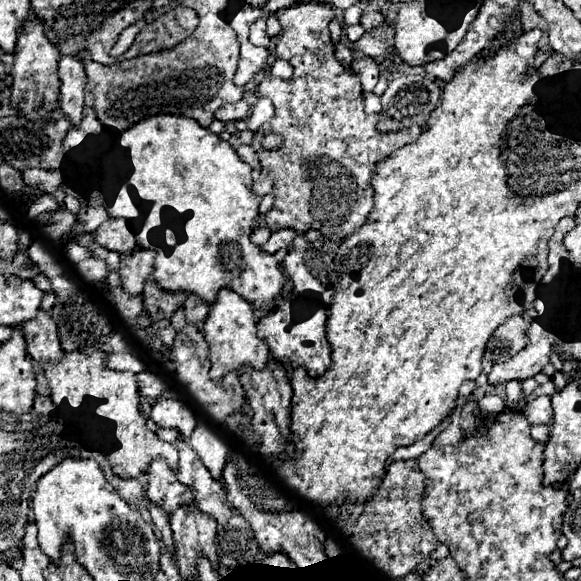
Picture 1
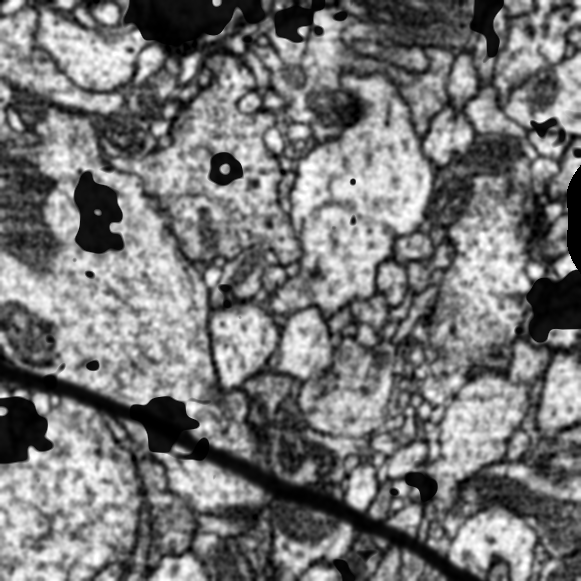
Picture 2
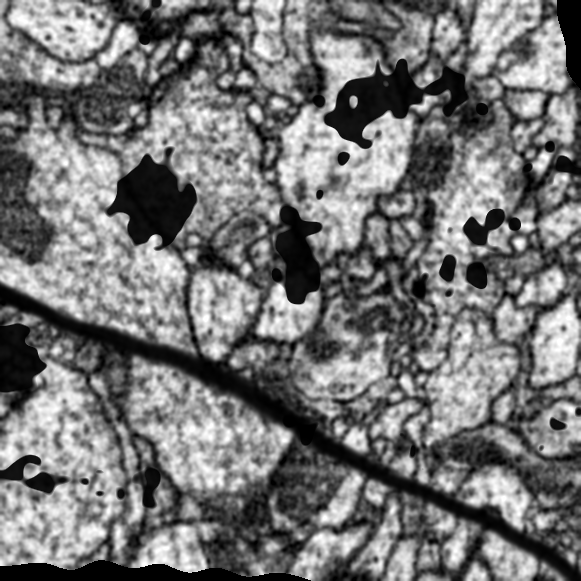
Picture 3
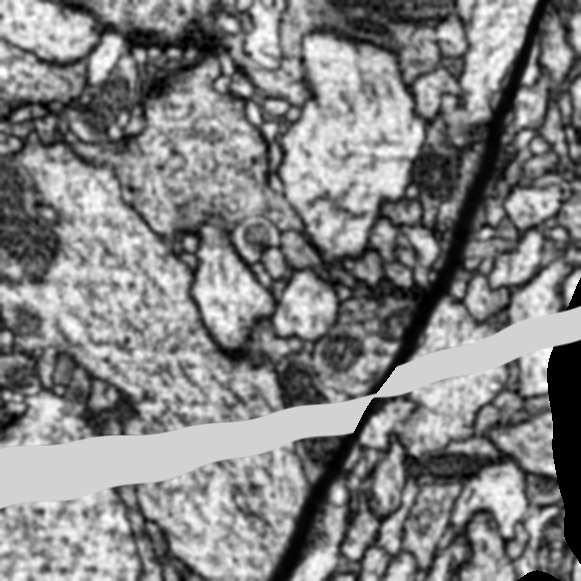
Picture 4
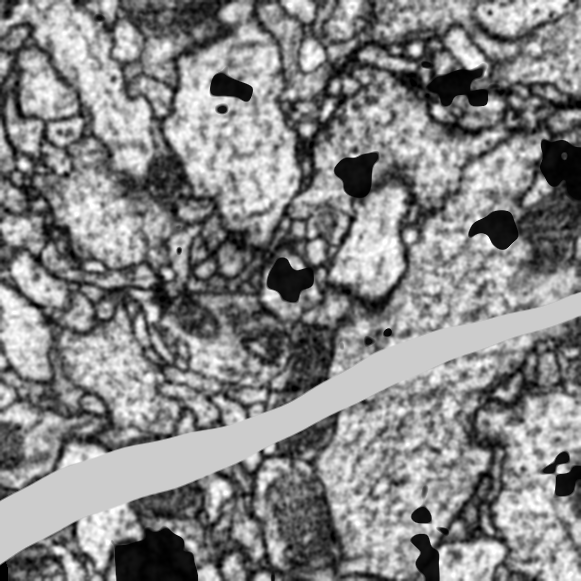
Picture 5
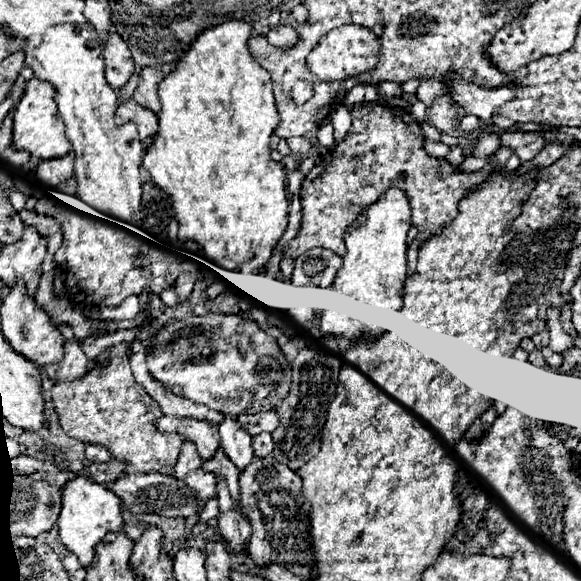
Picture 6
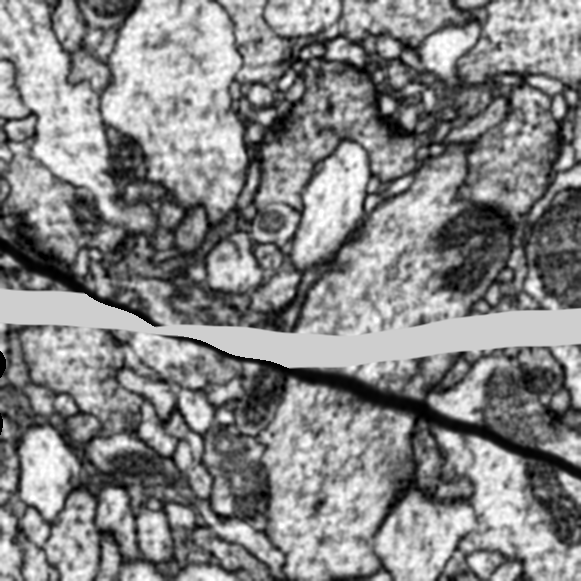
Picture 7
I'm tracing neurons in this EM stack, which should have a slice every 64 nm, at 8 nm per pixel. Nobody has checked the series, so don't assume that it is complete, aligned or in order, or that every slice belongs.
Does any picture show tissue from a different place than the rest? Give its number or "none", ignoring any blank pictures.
none

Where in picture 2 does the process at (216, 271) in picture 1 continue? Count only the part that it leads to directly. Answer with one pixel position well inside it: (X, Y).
(351, 198)

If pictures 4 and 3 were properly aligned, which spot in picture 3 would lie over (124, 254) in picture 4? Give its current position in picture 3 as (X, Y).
(121, 245)

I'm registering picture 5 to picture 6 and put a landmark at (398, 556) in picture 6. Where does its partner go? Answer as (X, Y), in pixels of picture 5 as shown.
(404, 528)

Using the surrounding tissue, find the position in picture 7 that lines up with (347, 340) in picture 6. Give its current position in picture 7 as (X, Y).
(310, 287)

